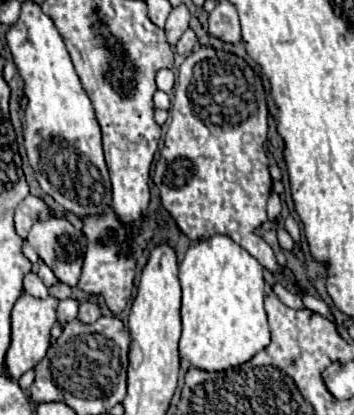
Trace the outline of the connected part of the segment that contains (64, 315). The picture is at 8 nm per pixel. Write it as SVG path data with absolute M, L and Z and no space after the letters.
M68 298L68 300L60 300L60 306L56 310L56 320L60 326L64 326L66 322L74 320L78 314L78 302L74 298Z

